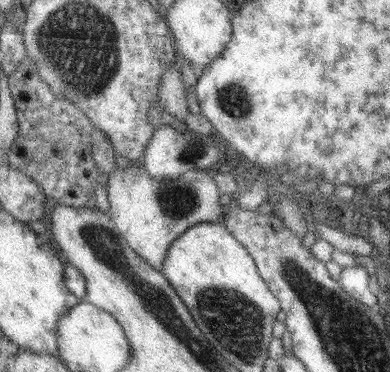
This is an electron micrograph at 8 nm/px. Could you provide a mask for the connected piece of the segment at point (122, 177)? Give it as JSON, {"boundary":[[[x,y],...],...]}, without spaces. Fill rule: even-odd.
{"boundary":[[[142,162],[131,163],[126,169],[121,167],[115,169],[108,177],[107,185],[111,203],[111,212],[109,213],[118,225],[119,230],[124,234],[131,248],[145,257],[148,264],[154,266],[155,269],[159,269],[160,272],[175,239],[178,239],[196,224],[219,221],[217,218],[220,218],[223,210],[227,208],[221,205],[222,192],[218,181],[206,169],[193,169],[177,177],[169,177],[163,180],[151,177],[151,173],[142,165]]]}

